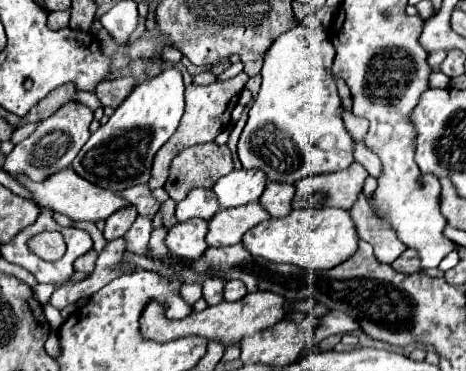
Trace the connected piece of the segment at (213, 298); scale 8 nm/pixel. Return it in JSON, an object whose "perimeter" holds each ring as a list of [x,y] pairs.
{"perimeter":[[[208,279],[202,283],[204,287],[204,299],[208,305],[216,305],[222,301],[222,289],[224,289],[224,281],[222,279]]]}

